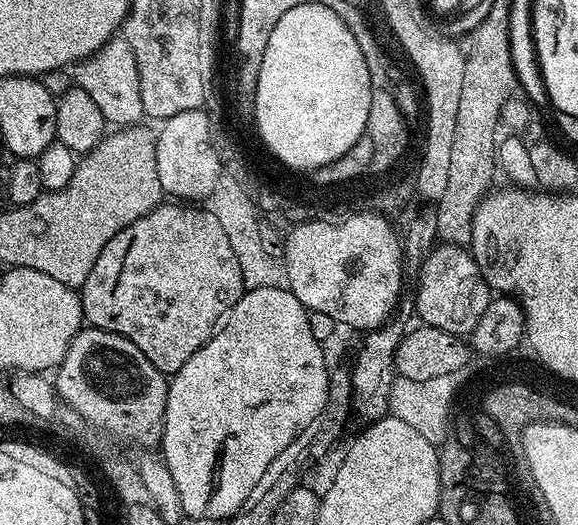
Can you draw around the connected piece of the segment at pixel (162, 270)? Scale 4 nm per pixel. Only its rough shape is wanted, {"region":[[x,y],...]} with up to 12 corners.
{"region":[[158,204],[104,243],[87,326],[173,375],[244,286],[216,215]]}

